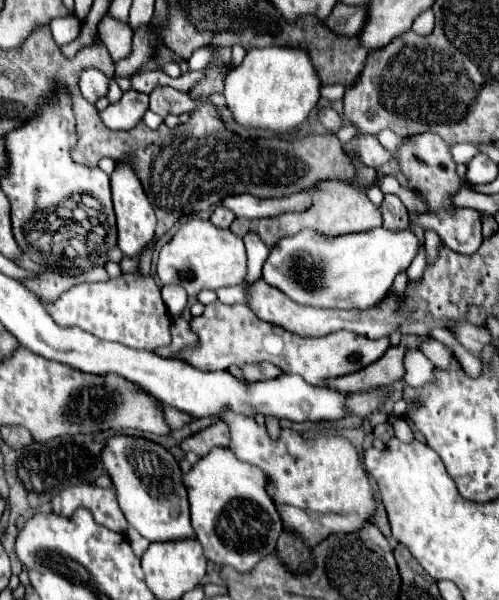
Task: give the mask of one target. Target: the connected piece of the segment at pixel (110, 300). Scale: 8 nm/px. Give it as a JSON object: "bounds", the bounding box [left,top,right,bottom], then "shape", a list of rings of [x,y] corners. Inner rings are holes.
{"bounds":[42,274,172,352],"shape":[[[122,274],[108,282],[94,282],[94,284],[78,284],[62,294],[54,302],[42,302],[50,316],[58,326],[78,326],[80,330],[88,330],[92,336],[100,340],[120,342],[130,348],[140,348],[154,352],[156,348],[168,346],[170,324],[172,318],[168,314],[166,304],[160,298],[160,288],[156,286],[152,276],[136,274]]]}

